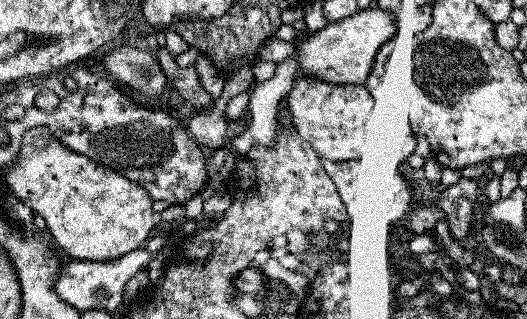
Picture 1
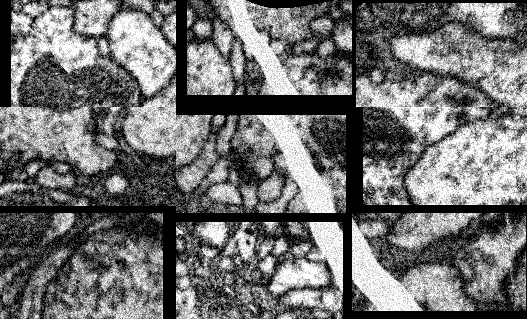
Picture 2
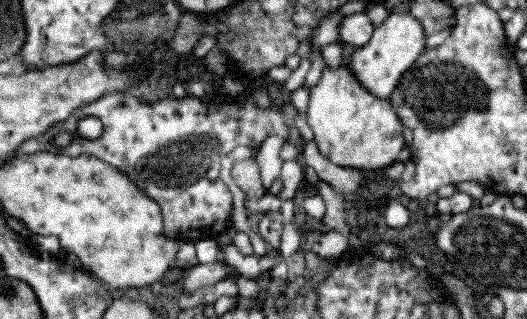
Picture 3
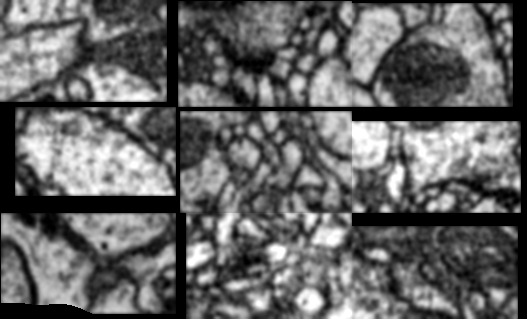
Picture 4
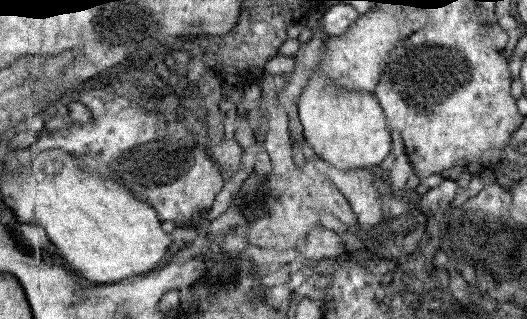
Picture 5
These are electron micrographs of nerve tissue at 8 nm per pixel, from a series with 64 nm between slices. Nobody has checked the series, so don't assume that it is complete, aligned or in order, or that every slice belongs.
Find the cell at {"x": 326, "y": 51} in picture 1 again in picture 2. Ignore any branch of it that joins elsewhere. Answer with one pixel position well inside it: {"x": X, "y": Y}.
{"x": 137, "y": 46}

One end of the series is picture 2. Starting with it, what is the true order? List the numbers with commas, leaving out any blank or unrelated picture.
2, 3, 4, 5, 1

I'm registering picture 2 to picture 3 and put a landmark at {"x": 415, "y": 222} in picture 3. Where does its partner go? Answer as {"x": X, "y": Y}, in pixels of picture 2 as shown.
{"x": 97, "y": 194}

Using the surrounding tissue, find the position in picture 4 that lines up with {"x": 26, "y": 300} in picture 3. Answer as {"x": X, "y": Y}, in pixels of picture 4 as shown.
{"x": 16, "y": 263}

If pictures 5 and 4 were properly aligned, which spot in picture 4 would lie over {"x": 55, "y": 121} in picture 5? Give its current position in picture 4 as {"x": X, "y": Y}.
{"x": 53, "y": 93}

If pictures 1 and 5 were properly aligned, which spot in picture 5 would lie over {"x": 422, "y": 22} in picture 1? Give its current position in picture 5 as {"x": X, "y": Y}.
{"x": 408, "y": 26}

